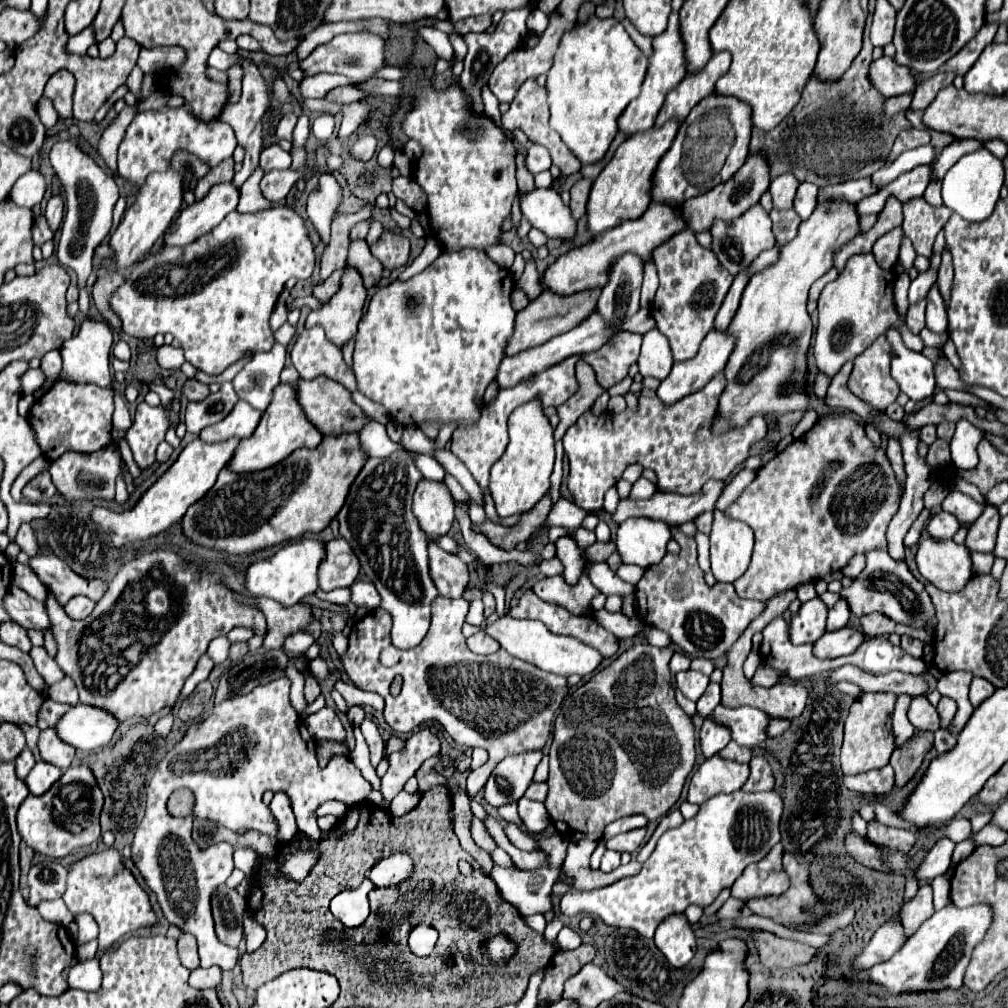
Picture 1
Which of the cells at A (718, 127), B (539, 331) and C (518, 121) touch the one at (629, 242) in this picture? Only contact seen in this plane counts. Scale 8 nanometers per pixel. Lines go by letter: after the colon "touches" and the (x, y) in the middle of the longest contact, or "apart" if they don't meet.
A: touches (666, 203)
B: touches (570, 294)
C: apart

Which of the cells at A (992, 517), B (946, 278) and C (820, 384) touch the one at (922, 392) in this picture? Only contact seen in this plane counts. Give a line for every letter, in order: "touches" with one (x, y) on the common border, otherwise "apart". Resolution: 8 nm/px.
A: apart
B: apart
C: apart

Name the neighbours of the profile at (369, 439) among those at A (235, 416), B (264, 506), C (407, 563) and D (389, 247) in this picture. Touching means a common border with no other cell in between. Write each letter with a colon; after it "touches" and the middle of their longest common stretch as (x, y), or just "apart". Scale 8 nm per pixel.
A: apart
B: touches (361, 446)
C: touches (386, 456)
D: apart

